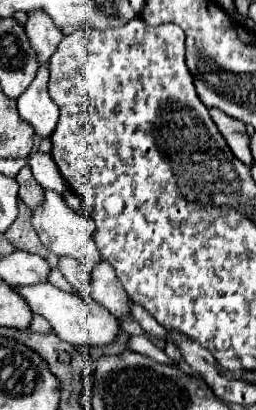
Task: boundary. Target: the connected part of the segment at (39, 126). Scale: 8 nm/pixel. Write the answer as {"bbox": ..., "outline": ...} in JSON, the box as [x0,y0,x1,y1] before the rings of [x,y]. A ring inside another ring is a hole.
{"bbox":[17,66,59,138],"outline":[[[43,66],[43,70],[37,72],[37,78],[31,82],[31,86],[17,100],[17,110],[21,118],[29,122],[33,130],[43,138],[53,134],[59,120],[59,108],[55,106],[55,102],[51,102],[47,82],[49,82],[49,70],[47,66]]]}

